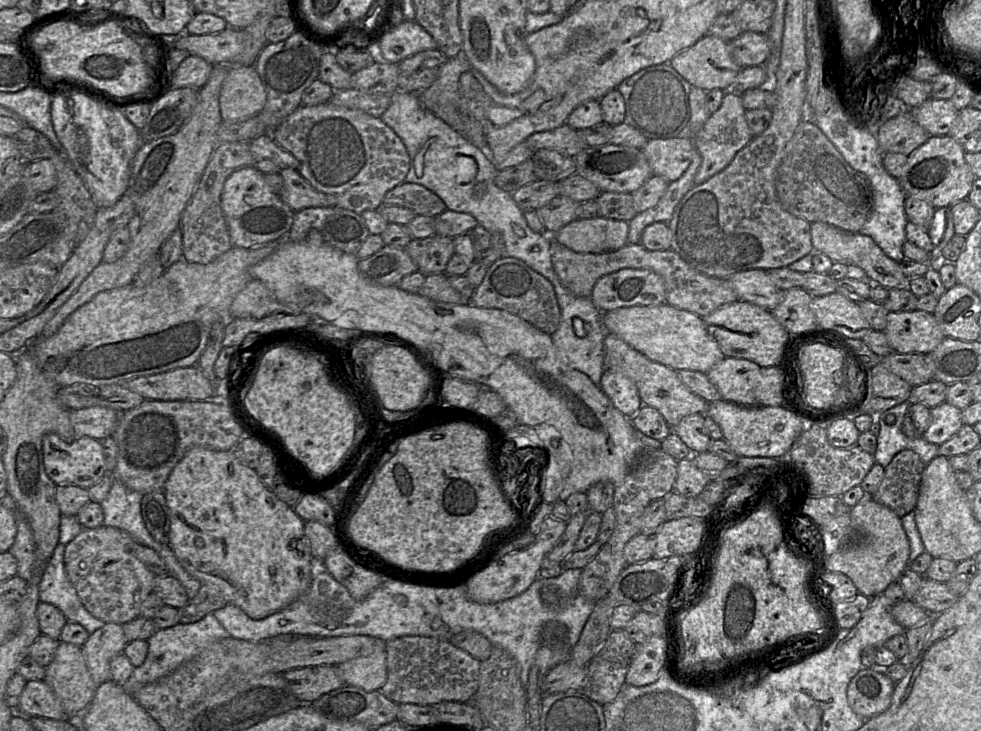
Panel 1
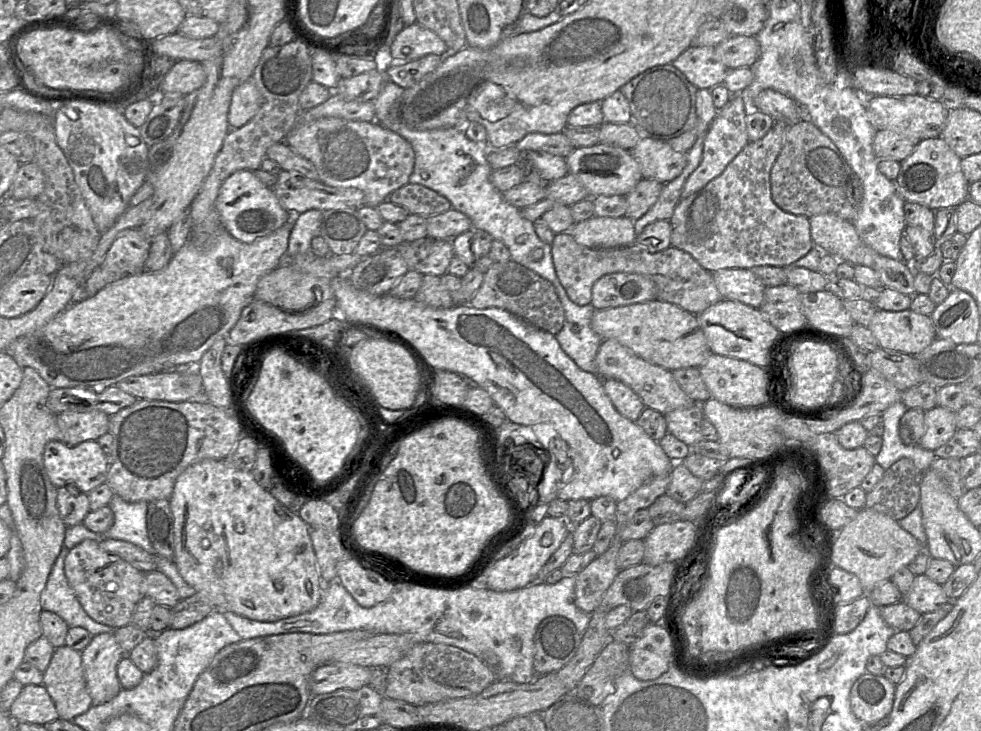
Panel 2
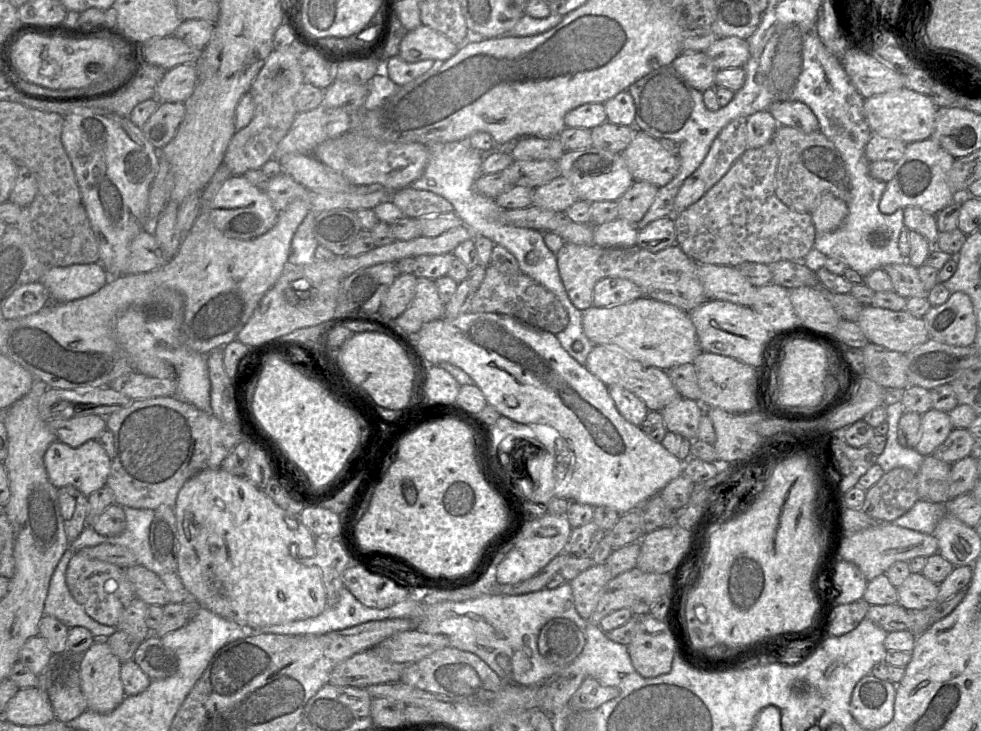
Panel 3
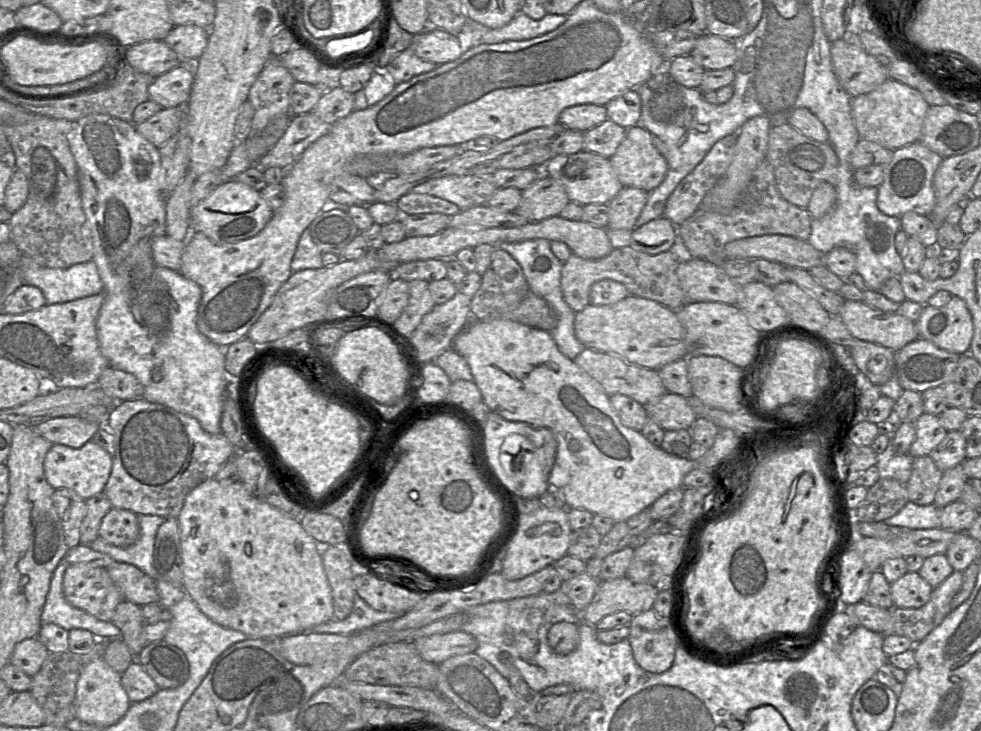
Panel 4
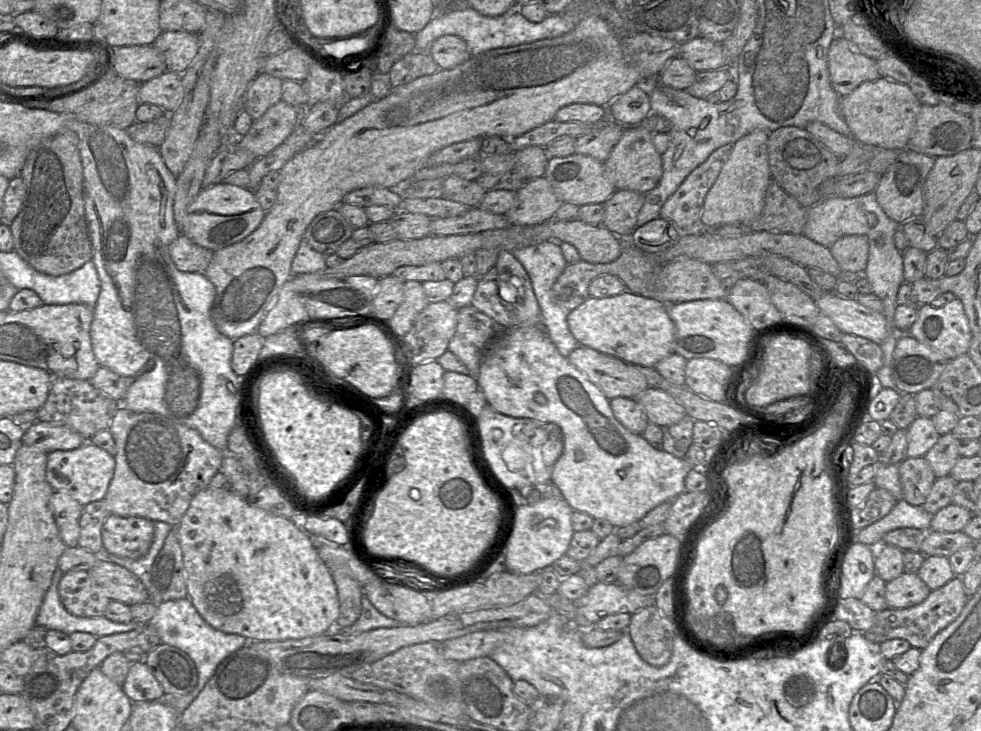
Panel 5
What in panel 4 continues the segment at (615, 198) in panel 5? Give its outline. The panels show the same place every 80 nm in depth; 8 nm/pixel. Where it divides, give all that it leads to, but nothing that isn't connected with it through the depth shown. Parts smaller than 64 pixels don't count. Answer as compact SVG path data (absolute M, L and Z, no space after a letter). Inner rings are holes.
M624 187L608 204L608 228L633 231L637 219L647 203L649 192Z

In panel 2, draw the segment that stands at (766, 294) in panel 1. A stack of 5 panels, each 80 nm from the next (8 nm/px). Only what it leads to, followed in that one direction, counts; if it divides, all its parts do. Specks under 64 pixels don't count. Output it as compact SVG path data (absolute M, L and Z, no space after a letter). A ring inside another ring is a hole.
M725 268L712 272L723 299L731 299L759 309L766 286L750 269Z

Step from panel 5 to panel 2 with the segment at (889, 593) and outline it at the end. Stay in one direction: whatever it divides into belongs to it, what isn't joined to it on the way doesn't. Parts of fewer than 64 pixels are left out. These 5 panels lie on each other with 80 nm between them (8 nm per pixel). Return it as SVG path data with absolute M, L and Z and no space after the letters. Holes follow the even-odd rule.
M916 575L903 601L920 614L933 612L950 602L942 585L924 575Z

